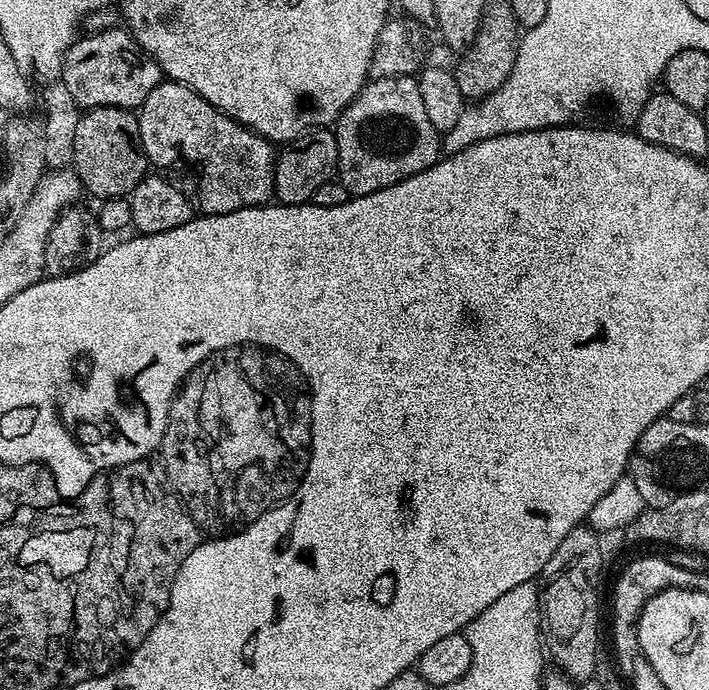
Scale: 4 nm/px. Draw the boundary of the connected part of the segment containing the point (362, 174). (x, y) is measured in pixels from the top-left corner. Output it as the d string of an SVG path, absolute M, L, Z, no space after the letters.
M416 76L369 79L352 105L336 121L334 131L338 142L338 166L336 167L338 179L352 196L374 194L386 186L394 186L426 170L442 156L442 136L430 124Z

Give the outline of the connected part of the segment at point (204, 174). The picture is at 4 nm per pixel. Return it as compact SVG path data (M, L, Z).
M165 79L158 86L154 86L154 90L150 90L150 98L146 98L146 102L138 109L138 119L142 146L149 165L156 167L157 164L160 168L168 168L179 160L185 160L196 167L196 172L200 175L198 208L203 215L217 216L237 212L243 208L258 208L273 199L272 175L276 169L277 158L273 145L257 132L251 132L243 124L231 120L225 112L219 112L213 104L206 102L186 85Z

